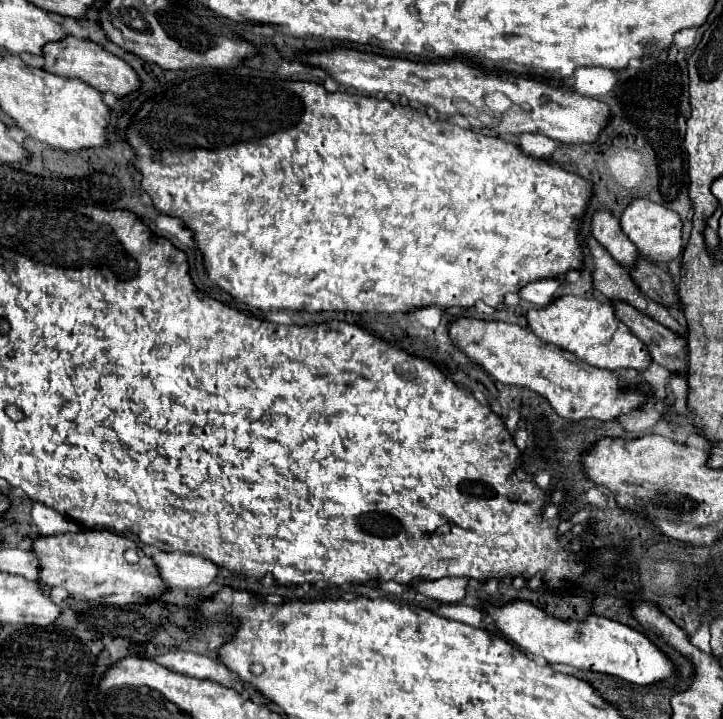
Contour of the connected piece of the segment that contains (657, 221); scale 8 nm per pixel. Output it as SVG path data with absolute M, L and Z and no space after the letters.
M645 198L633 200L621 216L621 230L637 246L639 254L653 260L653 262L671 262L681 252L681 220L679 220L679 214L661 206L661 204L653 204L651 200L645 200Z

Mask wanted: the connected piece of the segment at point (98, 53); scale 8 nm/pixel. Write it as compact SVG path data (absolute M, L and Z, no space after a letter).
M65 36L59 42L49 42L43 48L43 70L61 76L61 78L79 78L83 82L87 82L89 86L97 88L99 92L113 92L115 96L125 96L131 90L139 88L139 78L133 72L133 68L123 62L121 58L117 58L115 54L107 52L103 46L87 40L87 38L75 38L75 36Z

